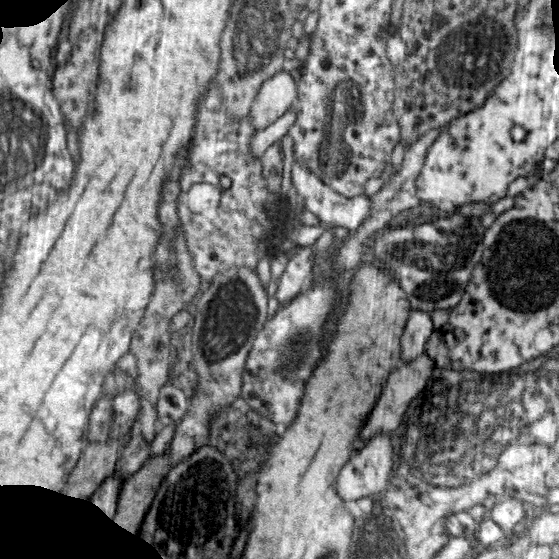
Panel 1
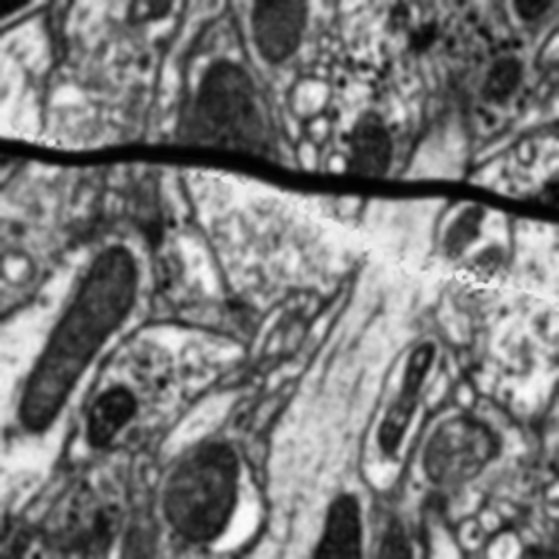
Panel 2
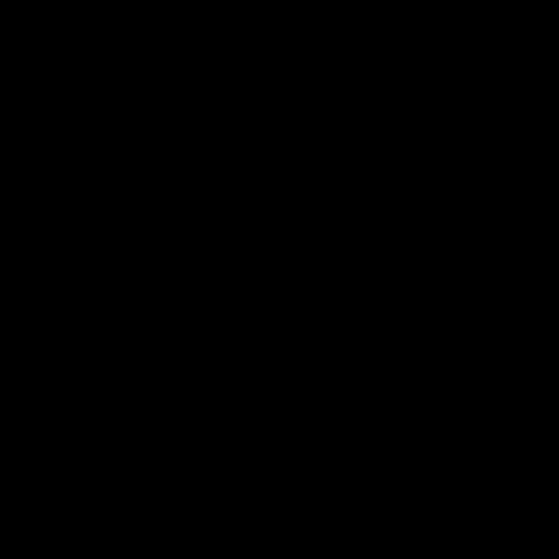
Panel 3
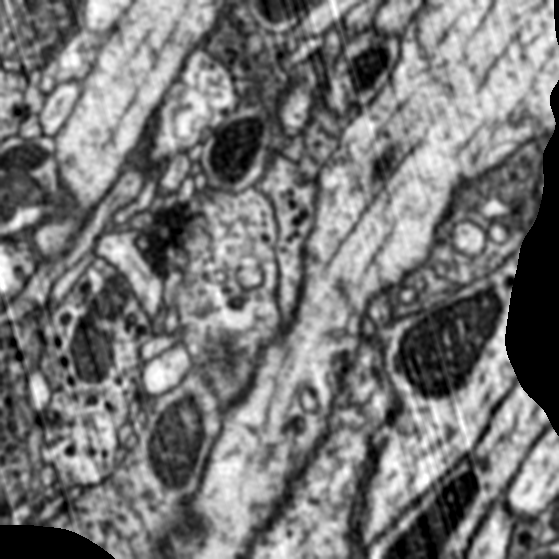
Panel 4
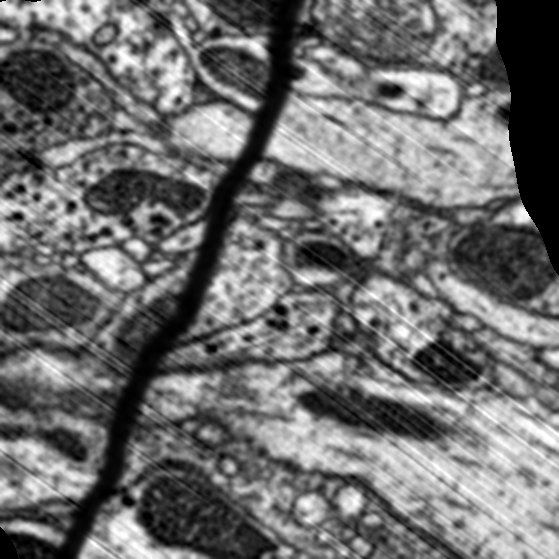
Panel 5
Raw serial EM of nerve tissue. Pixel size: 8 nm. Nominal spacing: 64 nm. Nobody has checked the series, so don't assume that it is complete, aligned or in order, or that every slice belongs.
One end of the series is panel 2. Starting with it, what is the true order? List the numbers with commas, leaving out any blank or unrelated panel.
2, 5, 4, 1

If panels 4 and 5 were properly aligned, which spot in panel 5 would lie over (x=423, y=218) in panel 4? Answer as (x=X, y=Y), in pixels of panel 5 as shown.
(x=316, y=462)

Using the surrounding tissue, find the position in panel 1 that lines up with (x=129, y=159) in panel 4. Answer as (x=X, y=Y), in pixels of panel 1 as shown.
(x=336, y=300)

